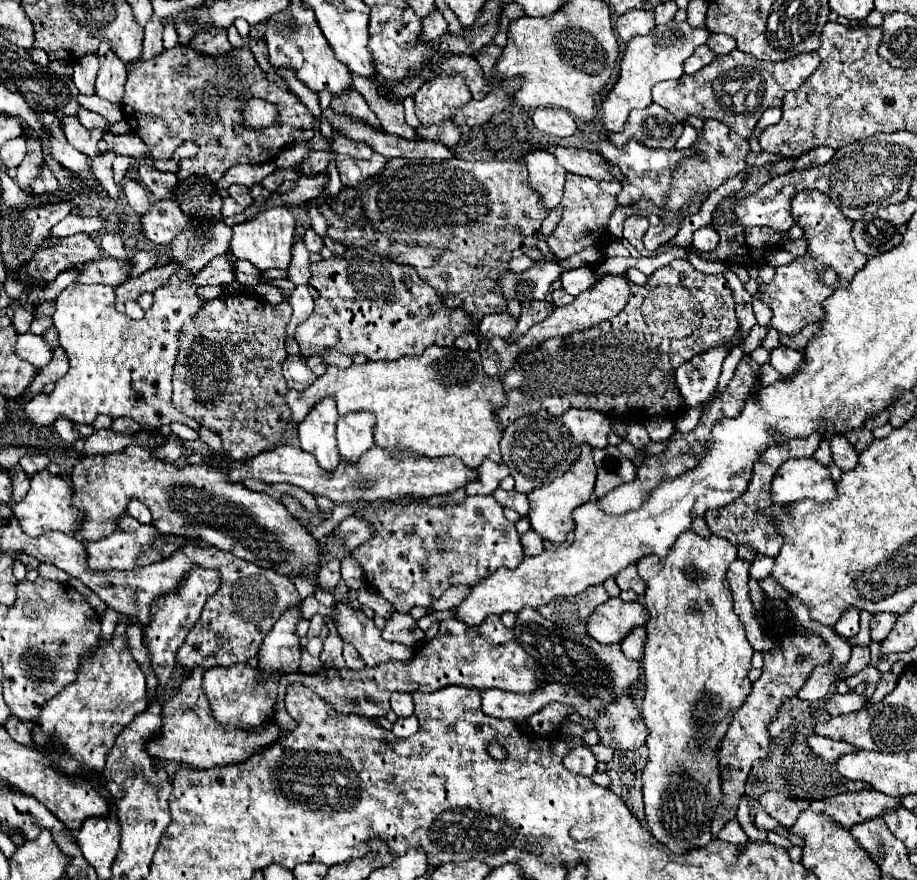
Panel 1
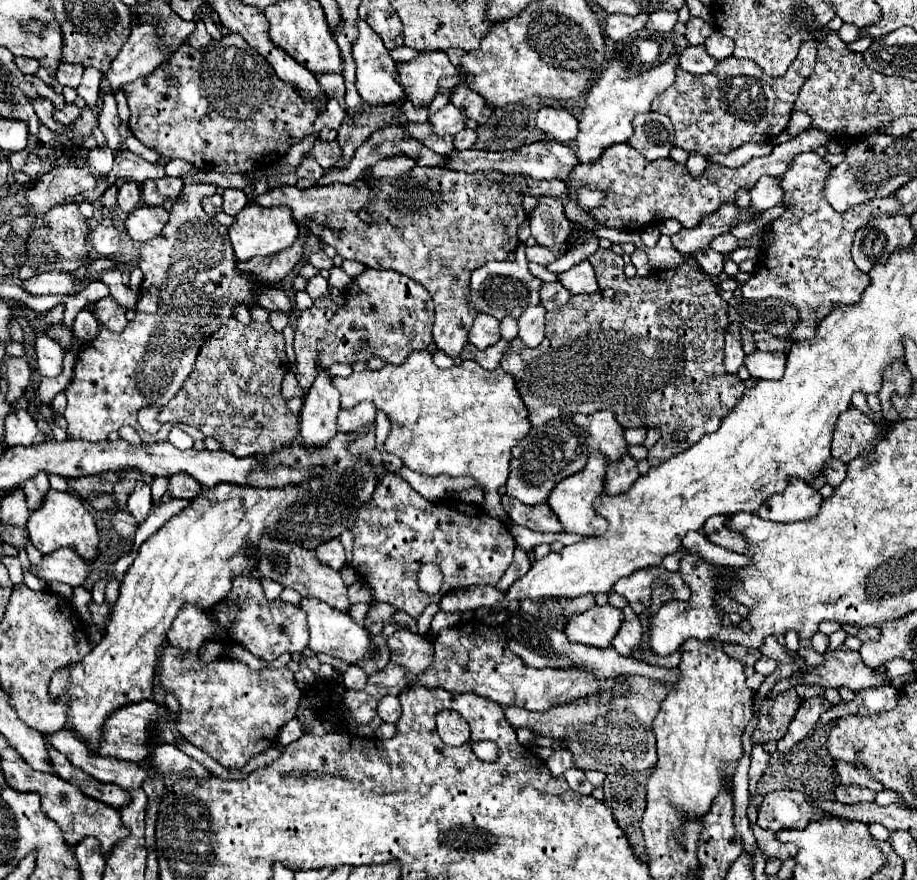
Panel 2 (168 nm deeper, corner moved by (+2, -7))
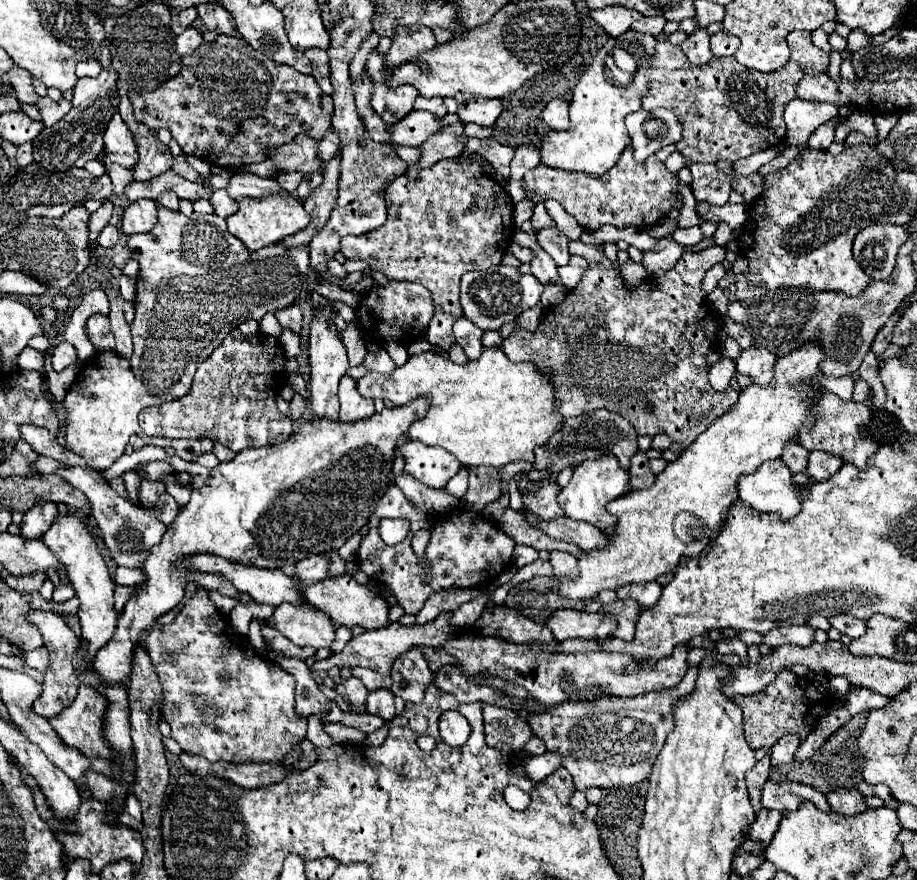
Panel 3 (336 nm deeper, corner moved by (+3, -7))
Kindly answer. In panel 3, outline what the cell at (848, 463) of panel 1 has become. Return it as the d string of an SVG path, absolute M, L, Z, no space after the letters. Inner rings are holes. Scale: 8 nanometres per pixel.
M812 452L808 460L808 474L814 476L814 480L824 482L826 478L834 476L842 468L842 460L838 456L832 456L828 452Z

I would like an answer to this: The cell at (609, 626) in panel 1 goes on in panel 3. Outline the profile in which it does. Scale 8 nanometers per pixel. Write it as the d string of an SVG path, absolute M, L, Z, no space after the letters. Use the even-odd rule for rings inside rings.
M558 610L546 622L546 626L554 632L558 642L568 638L588 638L588 640L602 640L610 638L616 630L614 616L606 616L602 612L580 612L580 610Z

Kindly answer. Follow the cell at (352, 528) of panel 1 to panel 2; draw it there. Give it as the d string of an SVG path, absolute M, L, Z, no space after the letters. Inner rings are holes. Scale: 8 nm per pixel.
M329 540L327 544L321 544L315 550L315 556L321 564L325 564L333 570L341 570L343 564L345 564L345 550L343 550L339 540Z

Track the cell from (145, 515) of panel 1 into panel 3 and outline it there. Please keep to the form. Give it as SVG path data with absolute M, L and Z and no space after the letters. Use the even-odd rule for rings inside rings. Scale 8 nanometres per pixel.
M124 472L124 482L126 482L126 492L128 492L128 500L134 504L140 504L140 476L136 472Z

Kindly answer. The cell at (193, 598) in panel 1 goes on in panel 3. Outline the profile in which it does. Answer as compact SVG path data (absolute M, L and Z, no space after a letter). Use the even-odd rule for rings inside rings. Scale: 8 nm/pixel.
M418 398L418 400L410 402L410 404L400 406L400 408L394 408L394 410L384 408L382 412L378 412L378 414L366 418L366 420L358 420L358 422L354 422L354 424L332 422L332 420L314 420L314 422L306 422L306 424L302 424L286 442L282 442L282 444L278 444L278 446L268 446L268 448L248 448L248 450L236 454L236 458L234 458L232 462L224 462L224 464L220 464L220 466L216 466L216 468L204 468L204 466L200 466L200 464L184 462L182 458L172 456L172 458L170 458L170 464L178 466L178 470L186 470L186 472L190 474L190 478L192 478L192 482L190 482L190 486L192 486L192 498L190 498L190 502L178 512L176 520L174 520L172 524L168 524L168 530L166 530L162 542L160 542L158 546L154 546L154 548L148 552L146 560L142 562L140 570L144 572L146 580L144 580L142 584L134 586L132 596L128 598L124 610L120 612L120 616L118 616L118 626L116 626L116 638L108 640L108 644L102 646L102 648L96 652L96 656L94 656L94 660L92 660L92 670L94 670L94 674L96 674L104 684L124 684L124 686L130 684L132 660L134 660L134 652L136 652L138 644L140 644L140 638L144 636L146 630L150 630L150 626L152 626L162 614L170 612L176 604L182 602L186 584L192 582L192 578L194 578L196 574L200 574L200 572L194 570L192 566L182 564L188 556L196 556L196 554L200 554L200 552L210 552L212 556L222 556L222 560L234 560L236 564L254 564L256 568L282 568L286 574L292 576L292 574L294 574L294 564L296 564L298 560L302 560L302 558L306 558L306 556L310 556L310 554L320 554L320 552L338 550L350 536L354 536L364 524L368 524L370 514L374 512L378 500L382 498L382 492L384 492L386 486L390 484L392 460L394 460L394 450L396 450L398 440L406 434L408 426L410 426L414 420L426 416L426 410L428 410L428 402L426 402L424 398Z

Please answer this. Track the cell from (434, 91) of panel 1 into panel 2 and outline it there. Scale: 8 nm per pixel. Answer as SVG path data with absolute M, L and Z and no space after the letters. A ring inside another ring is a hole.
M431 50L421 54L425 56L417 56L409 62L397 64L399 84L415 106L431 104L437 94L443 94L439 92L439 78L457 74L457 68L449 62L445 52Z

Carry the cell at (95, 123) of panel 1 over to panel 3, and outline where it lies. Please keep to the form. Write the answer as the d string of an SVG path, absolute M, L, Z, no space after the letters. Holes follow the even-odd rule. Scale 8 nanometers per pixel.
M48 96L46 98L40 98L38 100L38 110L42 114L42 120L44 120L44 126L54 126L58 120L62 120L68 110L72 108L72 104L68 100L60 100L60 102L54 102L50 100Z

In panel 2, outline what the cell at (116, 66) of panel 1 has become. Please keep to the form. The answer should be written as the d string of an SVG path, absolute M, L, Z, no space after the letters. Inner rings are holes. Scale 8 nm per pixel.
M109 92L103 98L101 106L101 116L99 116L99 128L107 140L107 146L111 148L113 154L119 154L121 150L121 136L119 136L119 116L117 116L117 102L115 96Z

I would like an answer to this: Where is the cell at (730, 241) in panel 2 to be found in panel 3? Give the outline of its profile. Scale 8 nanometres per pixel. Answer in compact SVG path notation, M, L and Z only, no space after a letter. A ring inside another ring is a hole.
M692 226L692 228L680 228L680 230L676 230L672 238L678 240L684 246L693 246L704 238L704 234L702 234L702 230L698 226Z

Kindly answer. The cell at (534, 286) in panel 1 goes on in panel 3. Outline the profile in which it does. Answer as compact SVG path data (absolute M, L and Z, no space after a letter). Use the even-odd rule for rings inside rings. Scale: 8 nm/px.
M496 264L488 270L466 272L460 286L460 304L464 316L484 330L500 330L506 322L512 322L526 308L536 306L540 302L540 296L542 284L532 274L522 274L518 268L506 264Z

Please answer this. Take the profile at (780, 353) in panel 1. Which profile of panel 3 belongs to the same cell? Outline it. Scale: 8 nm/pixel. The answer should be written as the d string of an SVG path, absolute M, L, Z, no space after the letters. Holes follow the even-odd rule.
M766 348L742 350L742 354L736 358L736 370L740 374L750 376L758 384L764 384L772 378L774 360L776 360L774 352L770 352Z

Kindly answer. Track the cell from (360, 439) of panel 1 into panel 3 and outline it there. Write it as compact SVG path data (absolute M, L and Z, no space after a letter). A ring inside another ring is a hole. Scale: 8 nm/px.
M342 376L340 380L340 420L356 422L374 414L374 400L362 398L356 390L356 382L350 376Z

